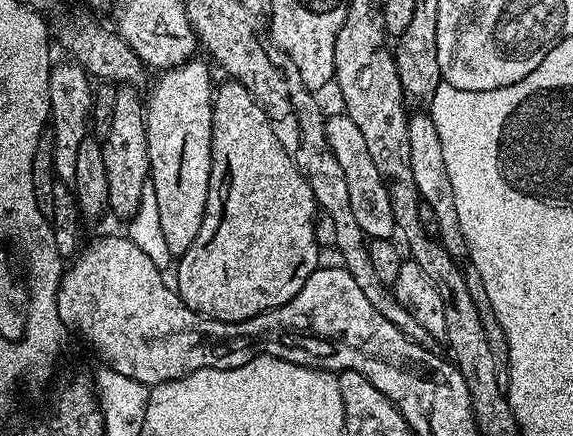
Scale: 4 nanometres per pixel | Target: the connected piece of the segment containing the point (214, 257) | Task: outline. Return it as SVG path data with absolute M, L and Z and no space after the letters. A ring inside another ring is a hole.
M234 81L218 84L211 100L211 172L209 197L201 233L185 254L178 256L173 286L181 301L198 315L226 323L243 323L285 305L321 265L321 249L313 237L317 204L313 189L285 153L260 103Z

